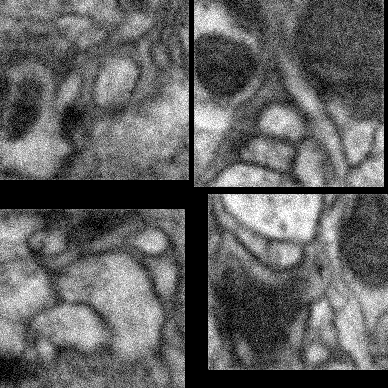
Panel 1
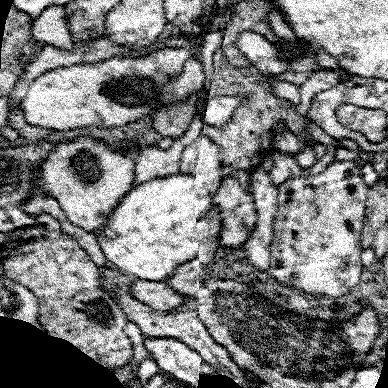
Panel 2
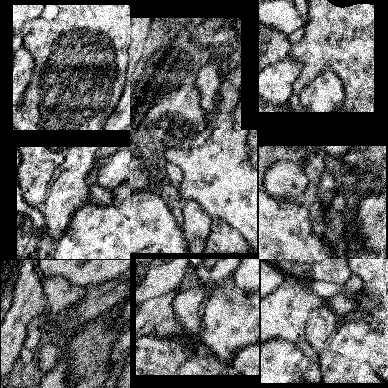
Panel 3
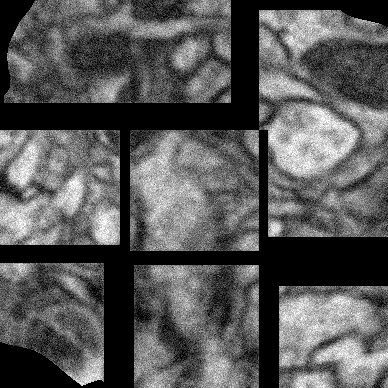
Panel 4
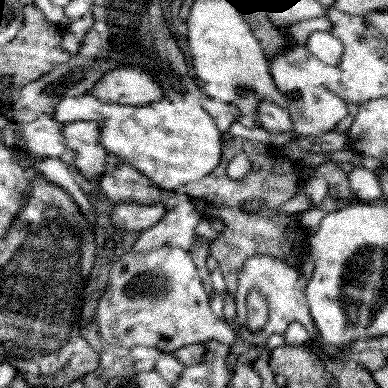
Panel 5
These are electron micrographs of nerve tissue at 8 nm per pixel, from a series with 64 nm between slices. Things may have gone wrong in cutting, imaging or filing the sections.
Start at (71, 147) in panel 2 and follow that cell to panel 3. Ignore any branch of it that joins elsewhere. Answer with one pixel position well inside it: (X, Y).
(60, 297)

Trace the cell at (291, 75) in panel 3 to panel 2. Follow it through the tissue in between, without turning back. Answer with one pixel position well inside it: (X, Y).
(315, 243)

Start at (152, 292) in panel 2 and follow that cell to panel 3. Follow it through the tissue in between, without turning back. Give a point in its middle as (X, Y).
(67, 195)

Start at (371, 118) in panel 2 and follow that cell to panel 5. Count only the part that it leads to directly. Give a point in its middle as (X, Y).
(256, 314)

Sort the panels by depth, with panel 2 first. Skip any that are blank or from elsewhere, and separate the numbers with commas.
2, 5, 1, 4, 3

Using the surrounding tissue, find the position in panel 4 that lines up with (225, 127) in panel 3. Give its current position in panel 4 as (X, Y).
(92, 161)

